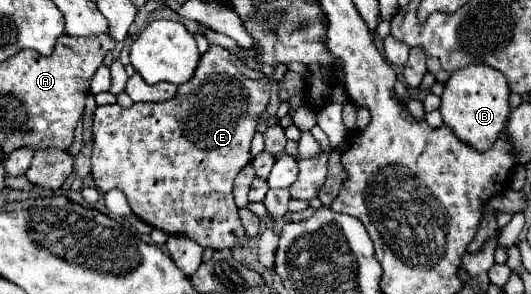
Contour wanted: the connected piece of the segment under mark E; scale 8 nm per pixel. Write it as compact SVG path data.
M211 46L201 56L193 80L179 86L179 92L171 104L137 102L131 108L121 108L119 104L97 106L93 118L91 158L91 174L97 190L121 190L137 218L149 226L161 228L167 234L185 234L199 246L211 250L233 248L235 240L245 236L237 206L233 202L233 180L237 172L249 164L251 140L269 102L269 88L271 84L263 74L247 68L225 48Z

